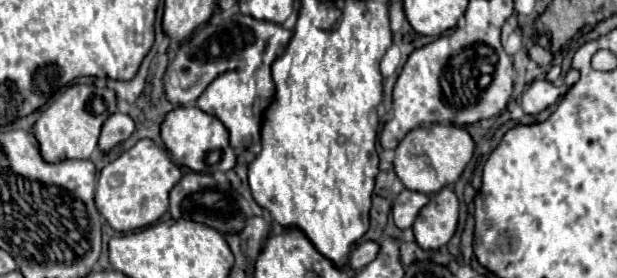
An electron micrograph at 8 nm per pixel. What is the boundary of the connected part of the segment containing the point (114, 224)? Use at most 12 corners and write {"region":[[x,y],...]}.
{"region":[[150,139],[110,161],[94,193],[114,231],[152,225],[180,169]]}

